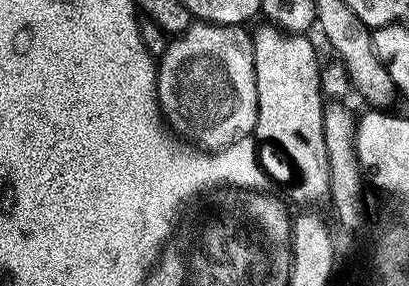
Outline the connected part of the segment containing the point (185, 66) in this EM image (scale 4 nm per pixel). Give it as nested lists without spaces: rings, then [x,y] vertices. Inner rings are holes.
[[[192,22],[188,26],[188,30],[184,30],[178,36],[173,37],[169,41],[170,45],[166,48],[162,60],[157,61],[158,70],[158,107],[162,109],[163,121],[183,141],[189,142],[191,145],[197,146],[202,150],[221,150],[227,148],[230,144],[235,144],[237,140],[247,139],[253,133],[256,126],[256,114],[258,113],[258,103],[256,102],[256,62],[254,61],[254,41],[251,33],[245,27],[237,24],[207,24],[205,22]]]

